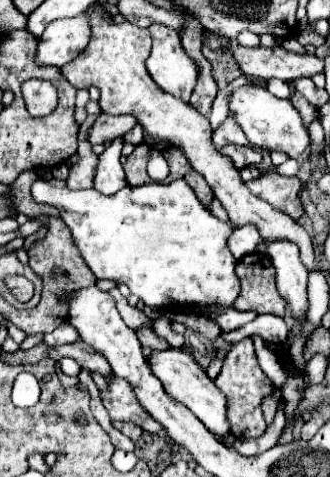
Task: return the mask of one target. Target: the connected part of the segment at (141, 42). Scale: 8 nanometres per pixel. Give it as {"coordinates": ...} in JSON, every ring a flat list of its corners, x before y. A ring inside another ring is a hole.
{"coordinates":[[92,17,92,39,88,47,68,65,64,65,60,71,62,75,74,85,74,87,90,87,96,85,100,89,100,107,108,115,136,115,138,123,144,127,144,131,162,143,172,143,174,147,182,149,190,165,206,179,206,183,212,187,214,195,226,209,228,217,242,227,244,223,254,223,260,231,260,235,270,243,274,239,290,239,298,243,302,263,306,263,306,269,314,269,314,249,312,239,306,233,304,227,300,227,290,215,282,211,274,211,266,201,252,195,246,187,246,183,240,177,240,171,234,167,232,159,226,157,216,149,212,143,212,127,208,119,198,113,188,101,176,99,174,95,168,95,162,91,154,79,146,73,146,59,150,55,152,37,148,29,130,25,130,23,110,23,102,17]]}

